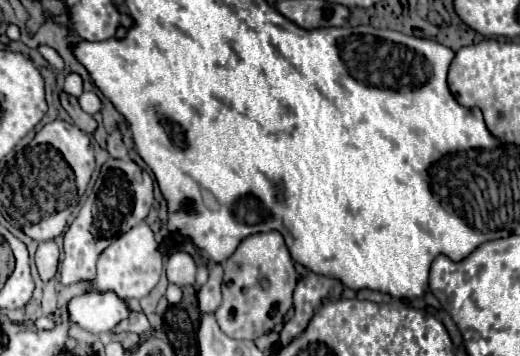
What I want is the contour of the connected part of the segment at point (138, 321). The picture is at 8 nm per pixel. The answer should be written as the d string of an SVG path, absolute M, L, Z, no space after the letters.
M132 313L126 321L121 321L112 330L113 334L120 332L134 332L138 335L148 335L150 333L150 323L144 313Z

